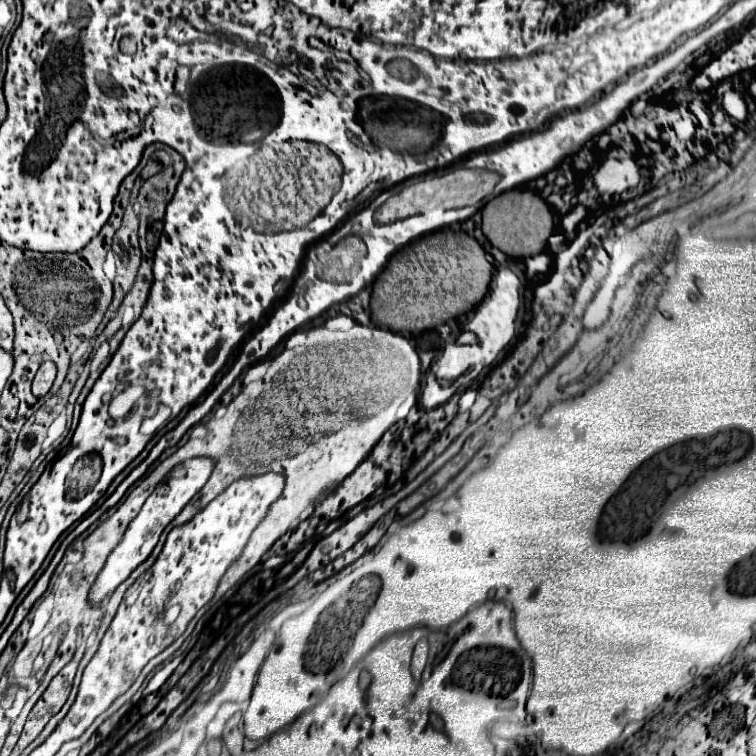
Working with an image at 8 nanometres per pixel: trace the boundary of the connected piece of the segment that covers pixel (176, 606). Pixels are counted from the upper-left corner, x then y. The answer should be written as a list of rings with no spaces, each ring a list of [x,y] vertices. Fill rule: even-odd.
[[[276,473],[234,481],[190,523],[174,527],[168,533],[166,545],[154,567],[142,574],[125,592],[98,653],[84,669],[74,705],[44,743],[58,743],[60,749],[60,745],[64,745],[66,741],[78,739],[92,725],[92,721],[138,679],[142,667],[180,637],[180,631],[194,617],[194,613],[212,599],[216,583],[220,581],[232,559],[240,555],[244,543],[248,541],[248,535],[266,515],[270,503],[280,495],[282,487],[284,479]],[[154,609],[158,609],[156,615],[152,615]],[[160,617],[168,627],[156,627],[156,621]]]

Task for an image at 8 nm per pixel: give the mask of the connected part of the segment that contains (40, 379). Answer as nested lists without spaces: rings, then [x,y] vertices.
[[[48,361],[38,369],[38,373],[32,381],[32,393],[34,395],[46,395],[52,387],[54,379],[56,379],[56,365],[52,361]]]

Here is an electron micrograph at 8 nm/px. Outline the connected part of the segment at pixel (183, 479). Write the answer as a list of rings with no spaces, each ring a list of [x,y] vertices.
[[[190,459],[190,461],[184,461],[184,463],[176,465],[176,467],[166,475],[166,479],[164,479],[164,481],[154,489],[154,493],[146,499],[146,503],[144,503],[144,507],[140,509],[140,513],[136,515],[136,519],[128,525],[122,541],[120,541],[120,543],[116,545],[116,549],[108,555],[102,571],[98,573],[96,581],[92,583],[92,589],[90,589],[90,593],[88,593],[88,601],[90,601],[92,607],[102,605],[104,599],[110,597],[110,595],[116,591],[116,587],[118,587],[120,583],[124,583],[124,581],[130,577],[130,573],[152,555],[152,551],[154,551],[154,547],[156,547],[156,543],[158,543],[158,537],[160,537],[160,533],[164,531],[164,527],[166,527],[166,525],[184,509],[184,505],[200,491],[200,487],[208,481],[208,477],[210,477],[210,473],[212,473],[212,467],[214,467],[214,461],[212,461],[212,459]]]

